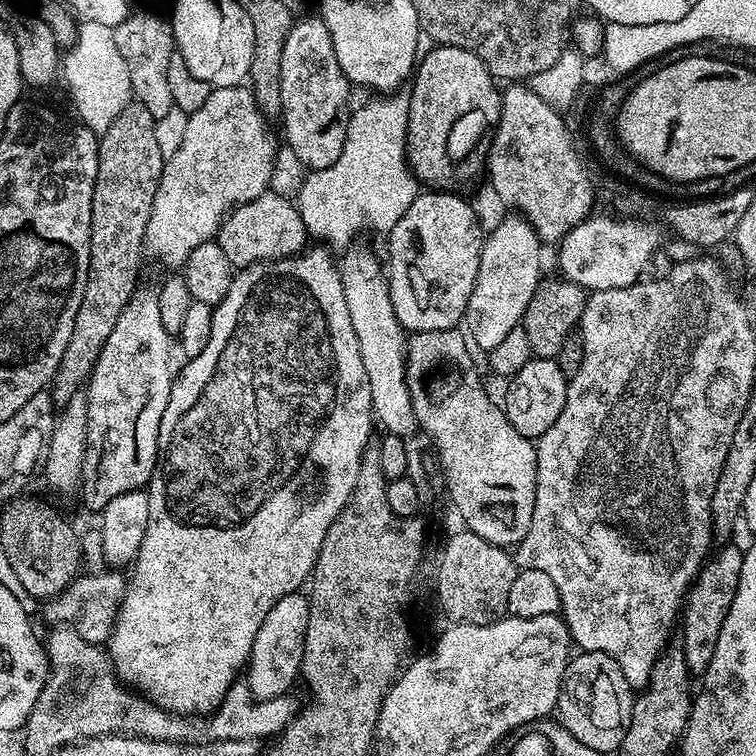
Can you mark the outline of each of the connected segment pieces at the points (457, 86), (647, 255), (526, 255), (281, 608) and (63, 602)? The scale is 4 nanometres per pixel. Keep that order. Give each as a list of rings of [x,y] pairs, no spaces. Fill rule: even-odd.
[[[445,44],[434,46],[429,53],[418,60],[411,77],[410,118],[408,119],[408,167],[421,185],[432,190],[452,190],[455,184],[468,184],[486,168],[485,161],[468,156],[495,129],[500,120],[501,89],[497,81],[482,66],[470,50],[458,50],[458,46]]]
[[[593,214],[560,240],[560,272],[564,280],[582,286],[589,293],[618,290],[637,283],[645,275],[654,257],[661,251],[660,232],[640,218],[611,220]]]
[[[508,214],[492,233],[489,231],[485,235],[478,262],[478,278],[474,282],[466,313],[466,332],[477,349],[498,346],[510,330],[521,327],[526,306],[530,306],[530,298],[534,298],[536,289],[542,283],[540,248],[542,241],[536,237],[535,230],[516,214]]]
[[[303,591],[291,592],[286,594],[286,598],[278,598],[278,602],[274,602],[274,607],[270,609],[270,614],[266,614],[254,638],[254,646],[246,665],[246,683],[257,700],[272,700],[276,696],[284,696],[287,688],[292,683],[297,683],[304,653],[306,622],[309,618],[308,597]]]
[[[101,570],[95,574],[81,574],[58,595],[43,605],[49,625],[72,628],[86,642],[103,645],[112,633],[120,603],[124,597],[126,576],[120,570]]]

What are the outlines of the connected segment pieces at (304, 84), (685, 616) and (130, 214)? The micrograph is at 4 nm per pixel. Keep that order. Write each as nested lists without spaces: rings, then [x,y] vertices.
[[[312,14],[305,20],[297,19],[286,34],[282,46],[280,116],[282,121],[284,120],[284,136],[288,139],[288,148],[305,164],[305,169],[325,168],[338,162],[338,154],[342,154],[342,146],[346,142],[346,130],[350,115],[348,91],[350,91],[350,85],[342,74],[342,66],[338,66],[338,58],[334,54],[330,30],[326,30],[326,22],[319,14]]]
[[[720,546],[717,552],[715,549],[700,565],[700,571],[682,602],[682,617],[678,622],[678,647],[684,651],[686,666],[692,674],[703,674],[710,666],[710,658],[714,658],[714,646],[718,646],[722,622],[726,622],[726,614],[730,614],[730,602],[734,602],[734,594],[738,594],[738,578],[742,578],[744,554],[739,547],[724,547],[728,546]]]
[[[133,102],[126,105],[122,114],[118,114],[118,118],[114,118],[114,122],[110,122],[110,126],[99,137],[98,174],[92,199],[90,266],[86,274],[86,286],[82,290],[82,306],[78,306],[78,318],[74,318],[74,334],[70,334],[70,342],[66,342],[66,354],[62,354],[62,362],[58,362],[58,370],[52,375],[50,391],[53,405],[63,406],[87,381],[92,367],[98,362],[98,354],[102,354],[102,346],[106,346],[106,338],[110,338],[110,330],[114,330],[122,310],[131,302],[132,294],[138,287],[136,275],[140,272],[146,222],[150,220],[154,194],[164,173],[165,158],[154,135],[155,124],[150,110],[146,110],[146,106],[139,102]]]

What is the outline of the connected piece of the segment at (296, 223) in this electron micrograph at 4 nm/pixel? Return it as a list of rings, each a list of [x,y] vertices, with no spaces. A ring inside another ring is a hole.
[[[275,190],[264,192],[245,204],[239,204],[224,217],[220,230],[214,237],[220,244],[222,254],[232,263],[233,269],[245,268],[248,264],[260,264],[264,260],[284,260],[303,252],[310,237],[295,205]]]

